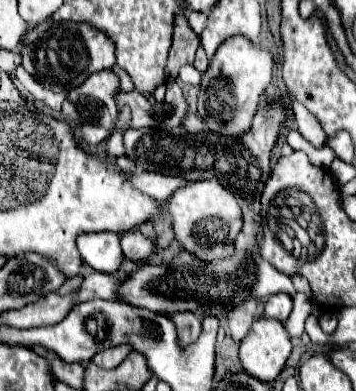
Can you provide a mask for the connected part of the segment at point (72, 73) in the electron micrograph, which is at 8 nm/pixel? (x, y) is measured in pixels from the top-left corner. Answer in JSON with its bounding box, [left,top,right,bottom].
[22,21,116,91]

